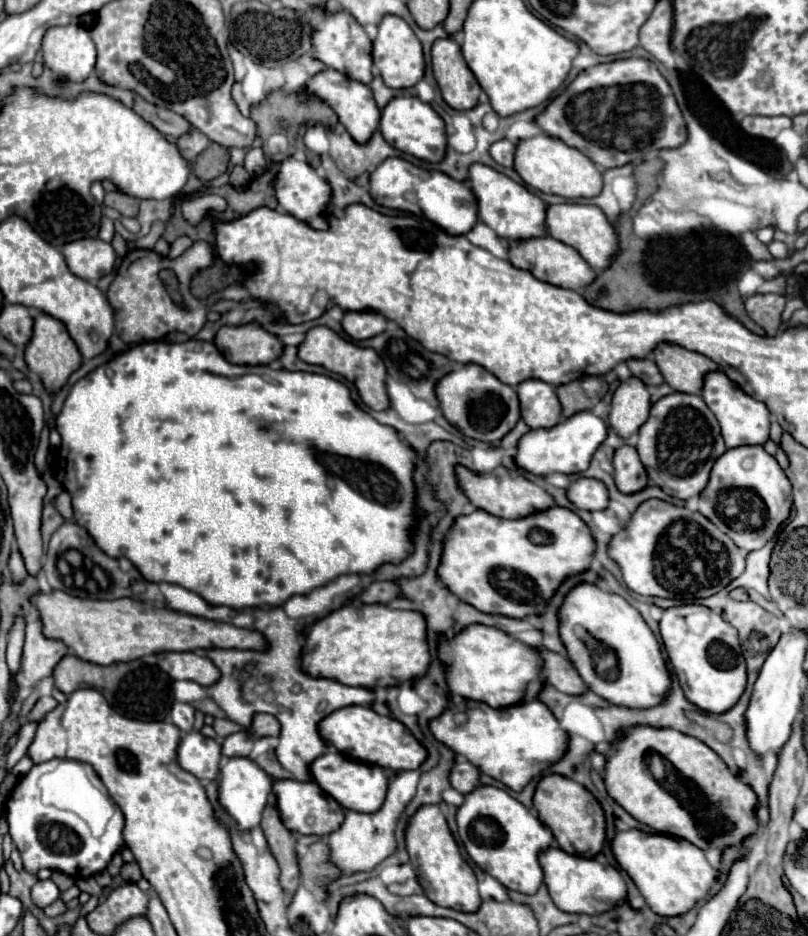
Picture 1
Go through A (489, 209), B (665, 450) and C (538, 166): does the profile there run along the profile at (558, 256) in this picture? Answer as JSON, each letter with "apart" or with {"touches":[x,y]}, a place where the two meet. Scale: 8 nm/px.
{"A":{"touches":[527,237]},"B":"apart","C":"apart"}

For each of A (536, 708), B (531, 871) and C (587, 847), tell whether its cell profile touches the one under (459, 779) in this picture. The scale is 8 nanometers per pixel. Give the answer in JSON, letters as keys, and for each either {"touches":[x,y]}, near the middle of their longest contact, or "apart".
{"A":{"touches":[469,762]},"B":{"touches":[472,789]},"C":"apart"}

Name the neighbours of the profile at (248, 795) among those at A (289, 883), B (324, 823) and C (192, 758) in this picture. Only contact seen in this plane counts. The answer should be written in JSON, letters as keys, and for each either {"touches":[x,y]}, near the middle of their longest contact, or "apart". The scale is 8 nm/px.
{"A":{"touches":[262,813]},"B":{"touches":[272,787]},"C":{"touches":[219,769]}}

